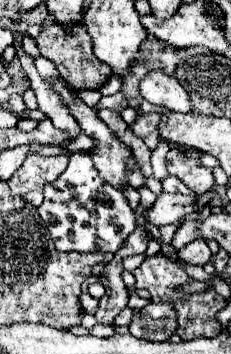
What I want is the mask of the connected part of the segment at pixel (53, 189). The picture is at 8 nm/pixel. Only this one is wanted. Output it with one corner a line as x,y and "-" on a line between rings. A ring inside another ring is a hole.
75,152
69,158
67,170
53,184
49,184
43,194
43,204
37,210
43,224
49,228
51,240
61,252
75,250
115,254
135,230
135,216
127,198
121,190
113,188
99,176
93,160
83,152

